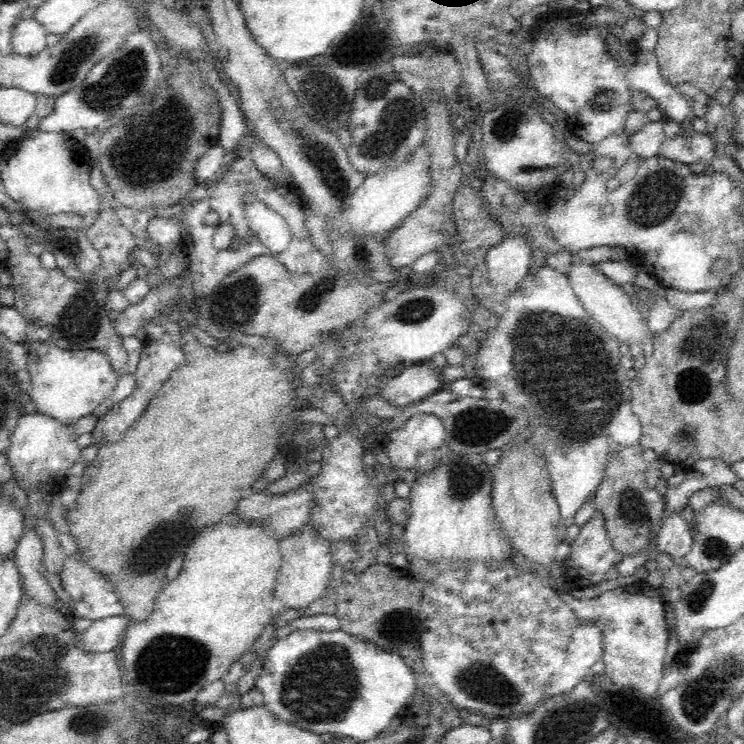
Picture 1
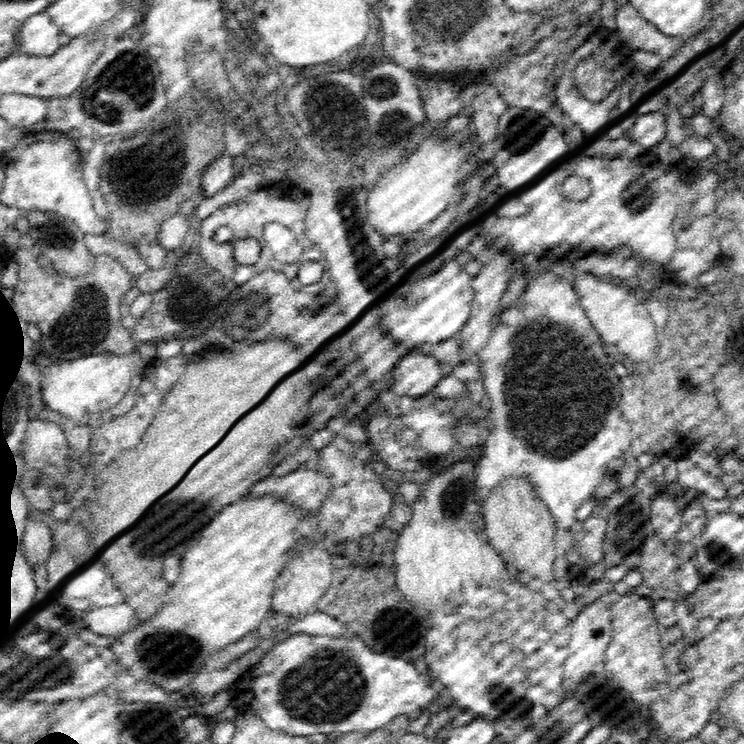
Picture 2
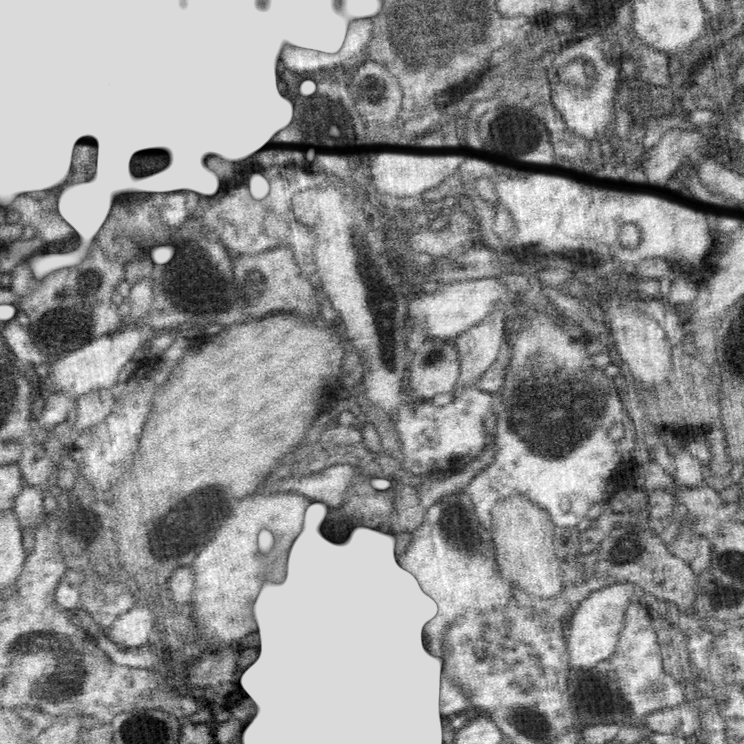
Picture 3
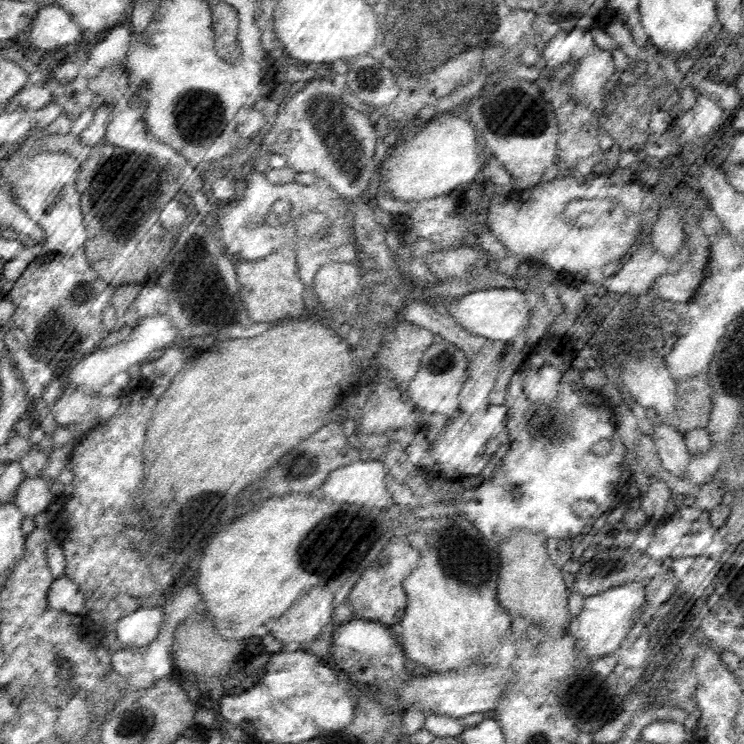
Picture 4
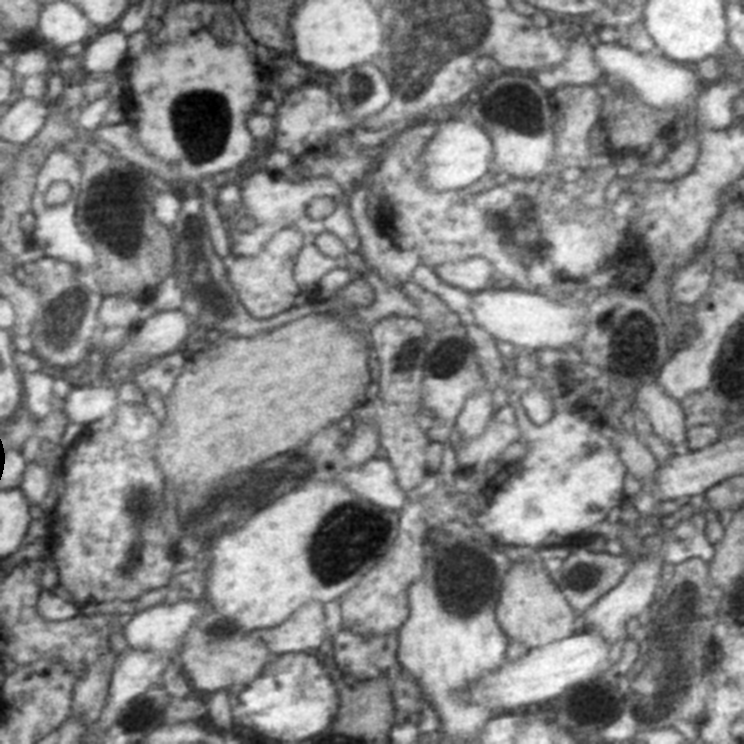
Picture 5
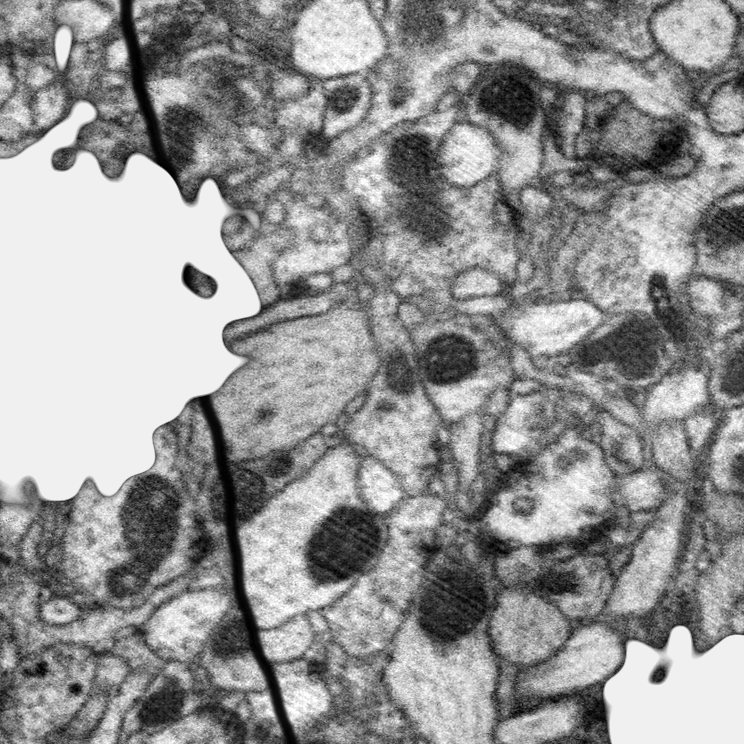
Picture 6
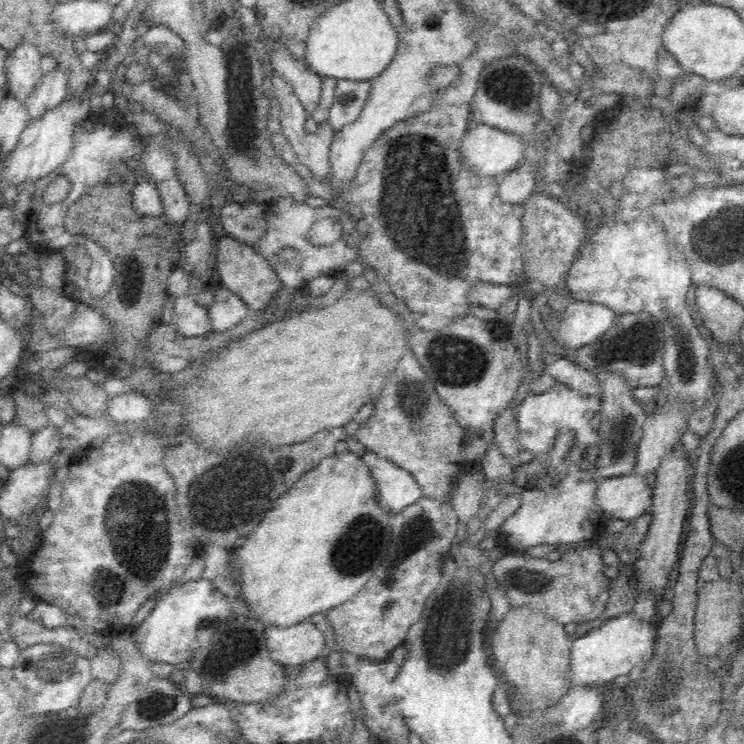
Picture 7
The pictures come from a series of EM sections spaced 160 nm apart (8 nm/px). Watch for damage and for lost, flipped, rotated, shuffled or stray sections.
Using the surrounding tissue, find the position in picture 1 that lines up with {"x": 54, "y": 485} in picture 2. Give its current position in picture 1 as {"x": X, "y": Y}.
{"x": 49, "y": 479}

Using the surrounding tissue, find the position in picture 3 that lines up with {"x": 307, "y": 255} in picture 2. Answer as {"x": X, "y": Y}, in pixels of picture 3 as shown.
{"x": 302, "y": 232}

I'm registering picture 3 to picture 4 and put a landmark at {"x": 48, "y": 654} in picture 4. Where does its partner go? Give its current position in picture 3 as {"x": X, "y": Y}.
{"x": 48, "y": 651}

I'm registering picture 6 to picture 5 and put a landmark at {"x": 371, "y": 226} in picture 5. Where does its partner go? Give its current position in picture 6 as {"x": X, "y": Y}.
{"x": 364, "y": 228}

